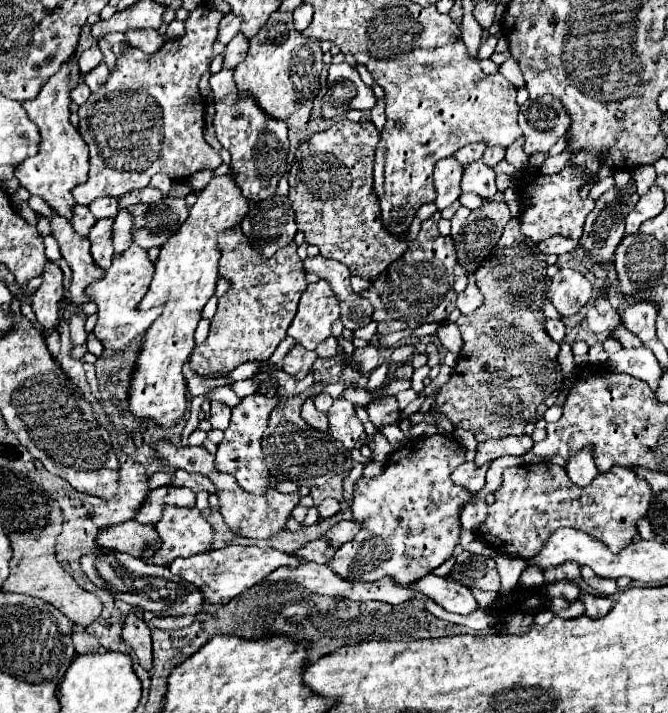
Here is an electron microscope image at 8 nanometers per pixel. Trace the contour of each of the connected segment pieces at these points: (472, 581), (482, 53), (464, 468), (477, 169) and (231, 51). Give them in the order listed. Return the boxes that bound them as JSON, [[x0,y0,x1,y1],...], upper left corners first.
[[446,555,500,593],[478,35,498,59],[452,461,488,493],[462,161,496,197],[222,33,248,69]]

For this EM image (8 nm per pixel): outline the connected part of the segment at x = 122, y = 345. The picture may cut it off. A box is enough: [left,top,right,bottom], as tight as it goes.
[84,245,165,351]

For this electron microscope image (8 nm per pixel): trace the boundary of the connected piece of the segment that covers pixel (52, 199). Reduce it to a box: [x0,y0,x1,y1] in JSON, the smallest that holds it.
[16,55,88,217]

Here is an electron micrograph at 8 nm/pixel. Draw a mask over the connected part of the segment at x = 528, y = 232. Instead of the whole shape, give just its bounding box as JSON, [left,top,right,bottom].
[518,167,594,243]

